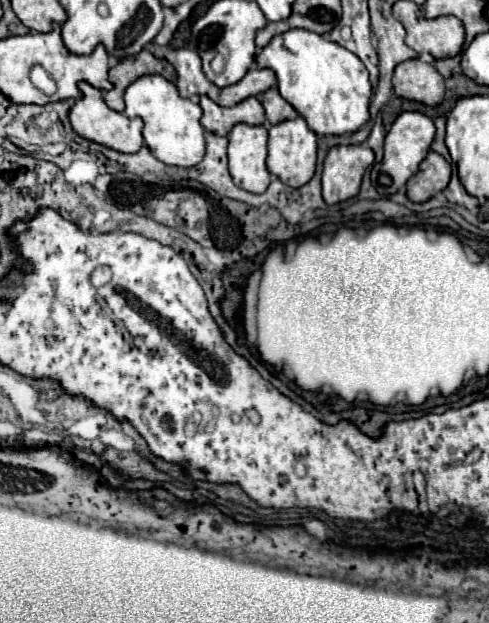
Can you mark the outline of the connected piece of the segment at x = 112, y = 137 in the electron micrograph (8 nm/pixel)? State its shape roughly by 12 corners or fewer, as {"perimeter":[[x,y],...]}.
{"perimeter":[[78,84],[70,126],[118,152],[142,148],[142,126],[106,106],[102,92]]}

